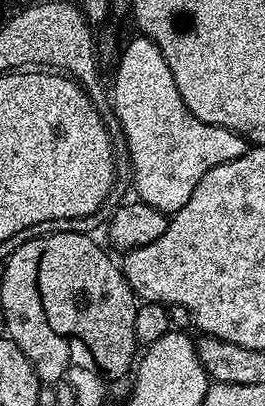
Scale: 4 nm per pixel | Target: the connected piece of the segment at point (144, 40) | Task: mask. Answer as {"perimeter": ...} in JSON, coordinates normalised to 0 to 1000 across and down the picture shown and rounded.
{"perimeter":[[[509,86],[509,99],[457,121],[442,140],[445,180],[430,187],[423,236],[430,227],[430,286],[475,333],[475,365],[491,372],[491,414],[506,421],[506,463],[521,470],[517,490],[581,510],[589,517],[653,527],[679,520],[725,488],[725,468],[740,468],[740,448],[800,419],[800,409],[830,409],[864,394],[906,389],[936,372],[932,347],[857,315],[800,310],[755,300],[694,261],[694,241],[679,241],[679,222],[664,222],[664,192],[649,192],[649,172],[634,172],[634,153],[619,153],[619,133],[543,86]]]}

